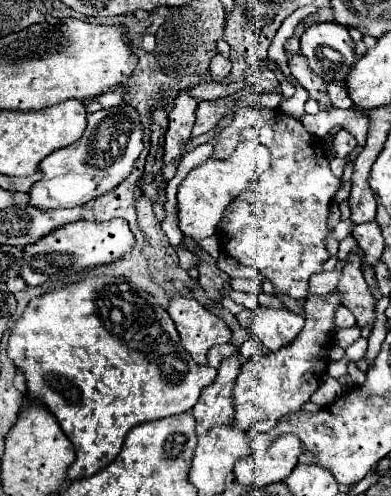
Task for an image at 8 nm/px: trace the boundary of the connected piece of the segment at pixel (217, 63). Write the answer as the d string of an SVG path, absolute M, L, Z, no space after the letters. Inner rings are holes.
M217 53L213 59L211 59L211 75L213 75L213 79L215 81L221 81L229 71L231 71L231 59L229 57L225 57L225 55L221 55L221 53Z

